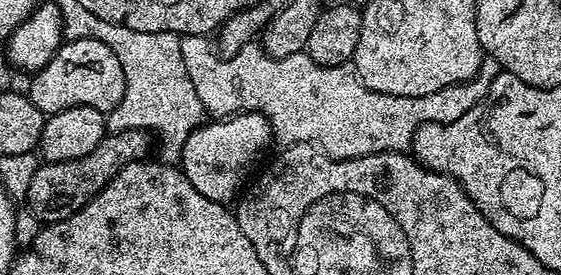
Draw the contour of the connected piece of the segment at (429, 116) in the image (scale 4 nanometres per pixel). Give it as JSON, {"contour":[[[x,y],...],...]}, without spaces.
{"contour":[[[205,35],[182,36],[181,45],[183,60],[187,65],[188,74],[191,75],[196,94],[204,103],[207,102],[210,110],[229,108],[228,112],[233,115],[242,111],[262,113],[269,120],[276,140],[281,140],[285,145],[312,143],[328,153],[330,157],[338,159],[408,150],[420,125],[455,123],[455,119],[467,115],[471,107],[475,107],[485,99],[491,83],[497,74],[502,72],[499,62],[494,57],[486,56],[481,62],[476,77],[472,77],[469,81],[464,81],[461,85],[443,87],[443,91],[435,91],[431,95],[404,97],[371,91],[349,65],[323,67],[315,63],[315,59],[311,59],[306,52],[286,57],[272,57],[260,43],[250,43],[244,45],[235,55],[223,57],[215,51],[210,38]]]}

